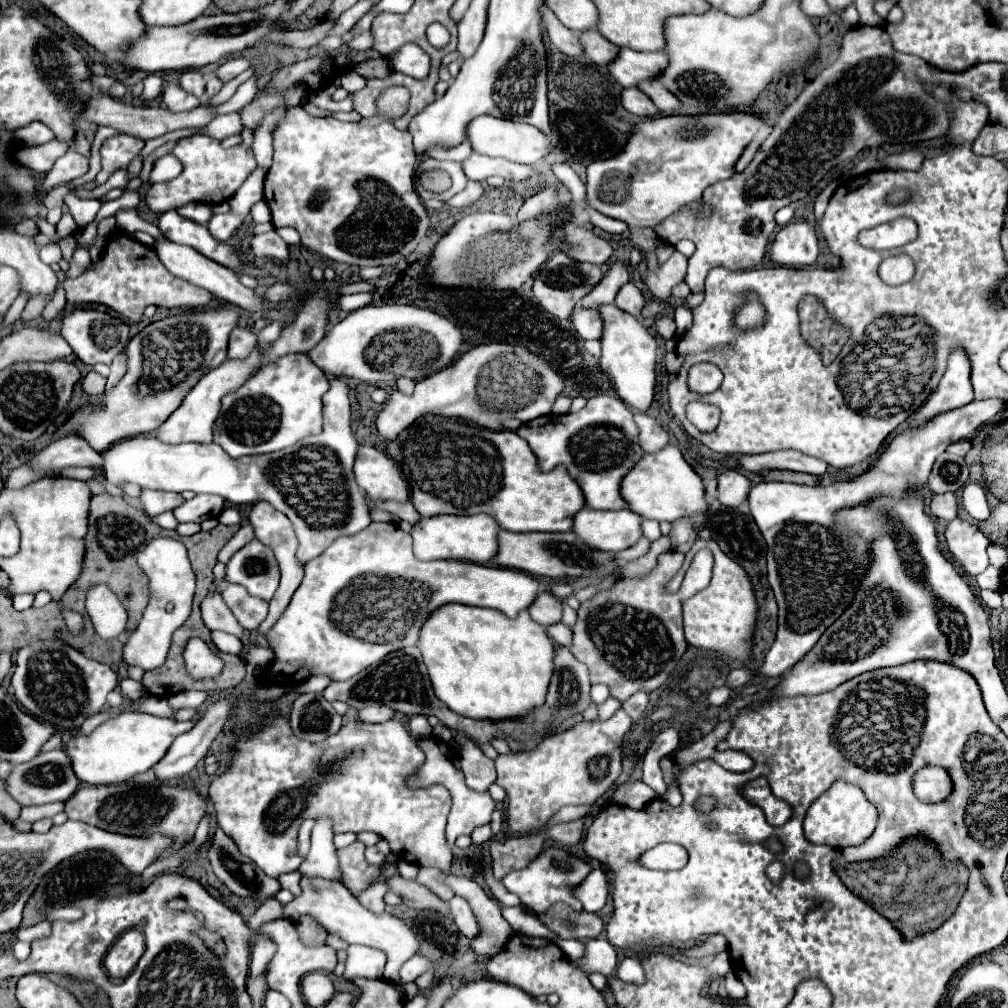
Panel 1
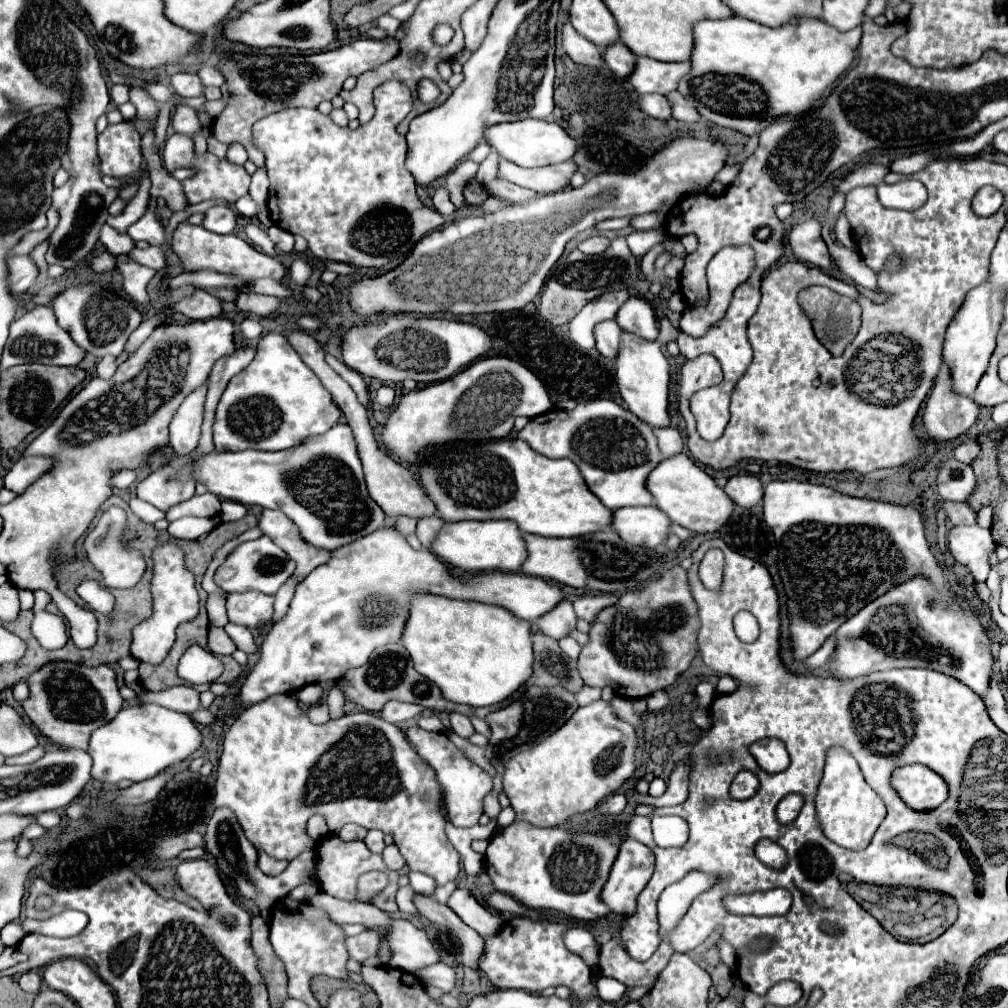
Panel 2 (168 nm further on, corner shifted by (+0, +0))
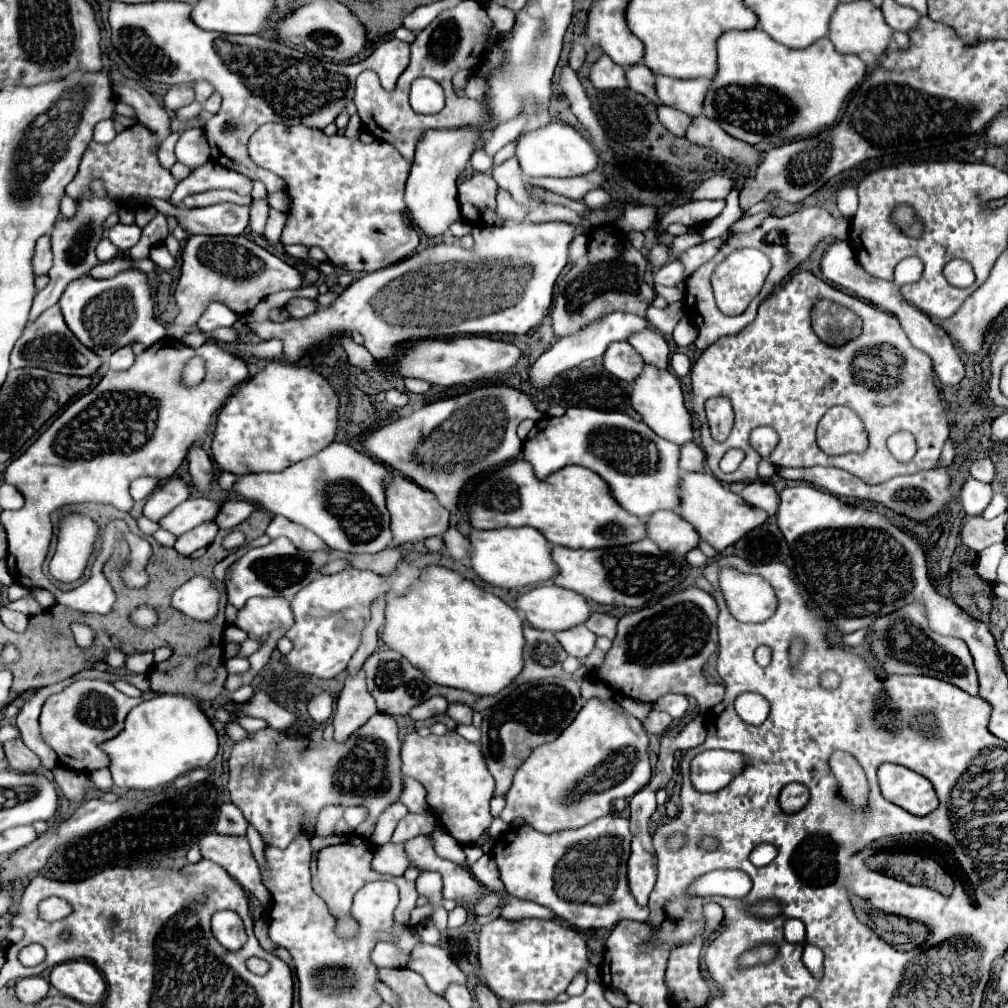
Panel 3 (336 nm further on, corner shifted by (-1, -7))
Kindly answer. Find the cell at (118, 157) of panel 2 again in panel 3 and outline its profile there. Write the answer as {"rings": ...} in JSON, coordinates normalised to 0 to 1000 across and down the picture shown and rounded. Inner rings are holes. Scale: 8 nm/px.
{"rings":[[[141,122],[123,128],[115,134],[113,140],[105,144],[91,140],[81,156],[79,170],[65,186],[65,191],[71,197],[79,197],[79,193],[87,189],[87,182],[91,182],[91,178],[99,178],[103,182],[103,188],[107,188],[107,193],[111,193],[111,197],[115,197],[121,205],[127,207],[137,207],[145,197],[169,197],[171,189],[177,184],[177,178],[171,176],[171,172],[159,164],[155,156],[157,144],[159,140]]]}

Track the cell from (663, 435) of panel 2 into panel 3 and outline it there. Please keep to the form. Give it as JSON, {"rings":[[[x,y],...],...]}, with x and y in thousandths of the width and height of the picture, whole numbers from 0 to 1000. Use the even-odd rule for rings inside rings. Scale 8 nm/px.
{"rings":[[[681,439],[677,441],[675,449],[675,465],[677,467],[698,467],[698,445],[692,439]]]}

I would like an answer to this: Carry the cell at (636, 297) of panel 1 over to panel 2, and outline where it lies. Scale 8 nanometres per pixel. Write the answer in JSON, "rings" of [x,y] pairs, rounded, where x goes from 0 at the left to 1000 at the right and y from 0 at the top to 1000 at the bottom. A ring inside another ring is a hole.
{"rings":[[[624,294],[618,306],[614,306],[610,317],[616,323],[616,327],[632,331],[640,337],[650,337],[654,331],[650,310],[646,302],[636,294]]]}

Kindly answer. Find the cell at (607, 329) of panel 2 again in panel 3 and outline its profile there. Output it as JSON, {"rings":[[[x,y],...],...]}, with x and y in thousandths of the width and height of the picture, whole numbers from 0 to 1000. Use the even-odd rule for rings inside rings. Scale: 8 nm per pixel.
{"rings":[[[615,338],[615,340],[607,340],[599,350],[599,364],[613,376],[627,380],[635,374],[635,368],[639,366],[639,358],[635,356],[635,350],[625,340]]]}

